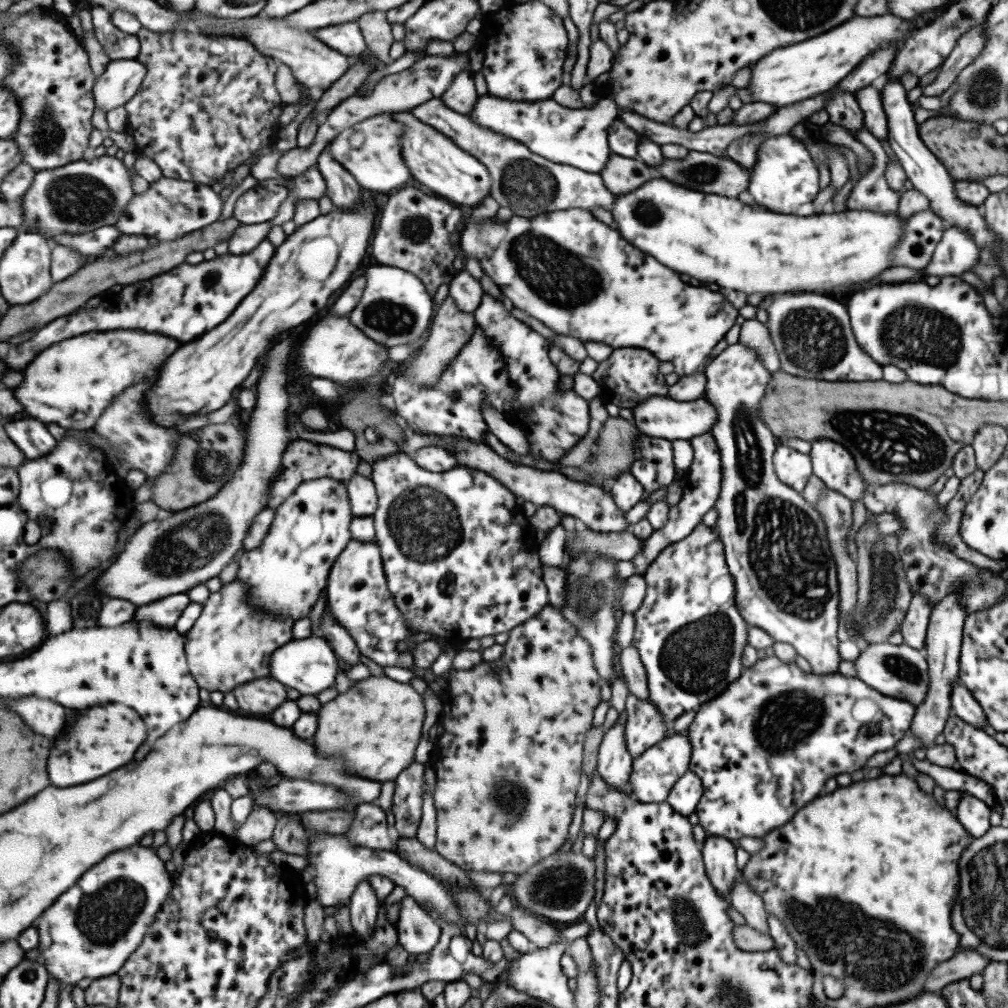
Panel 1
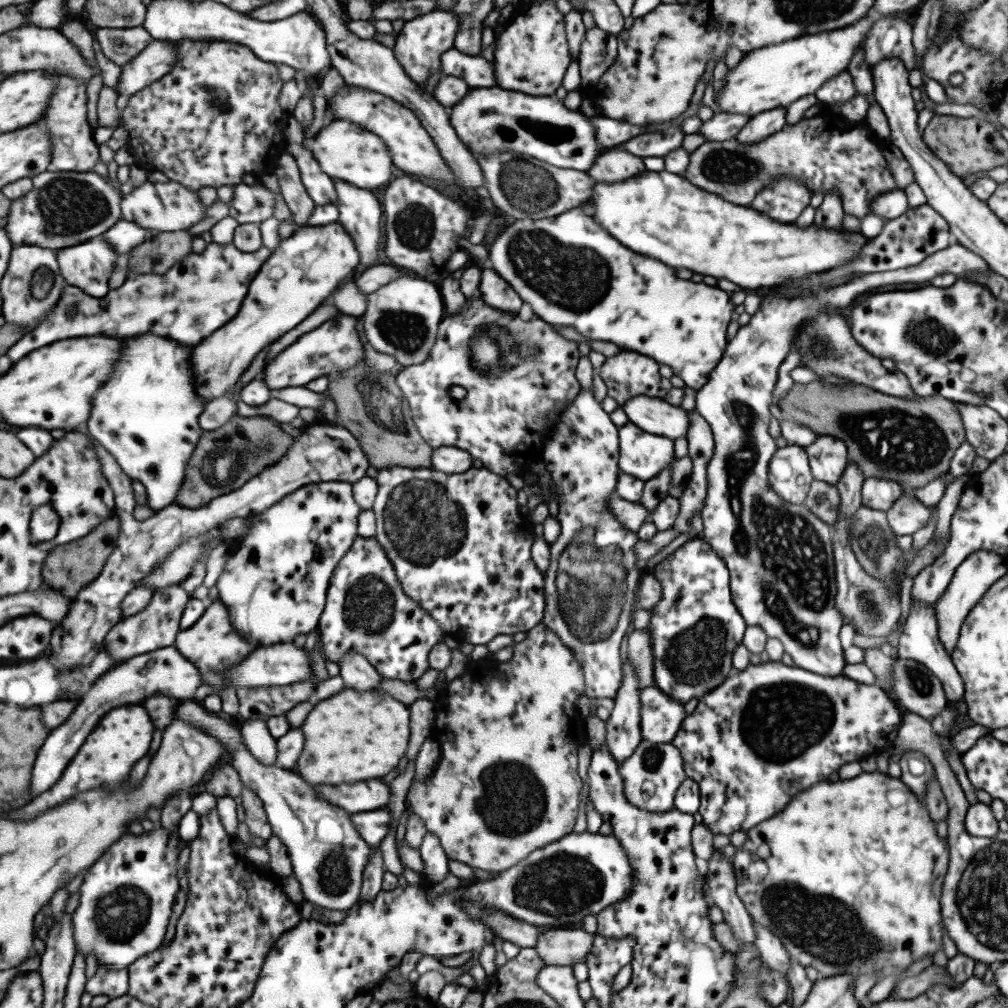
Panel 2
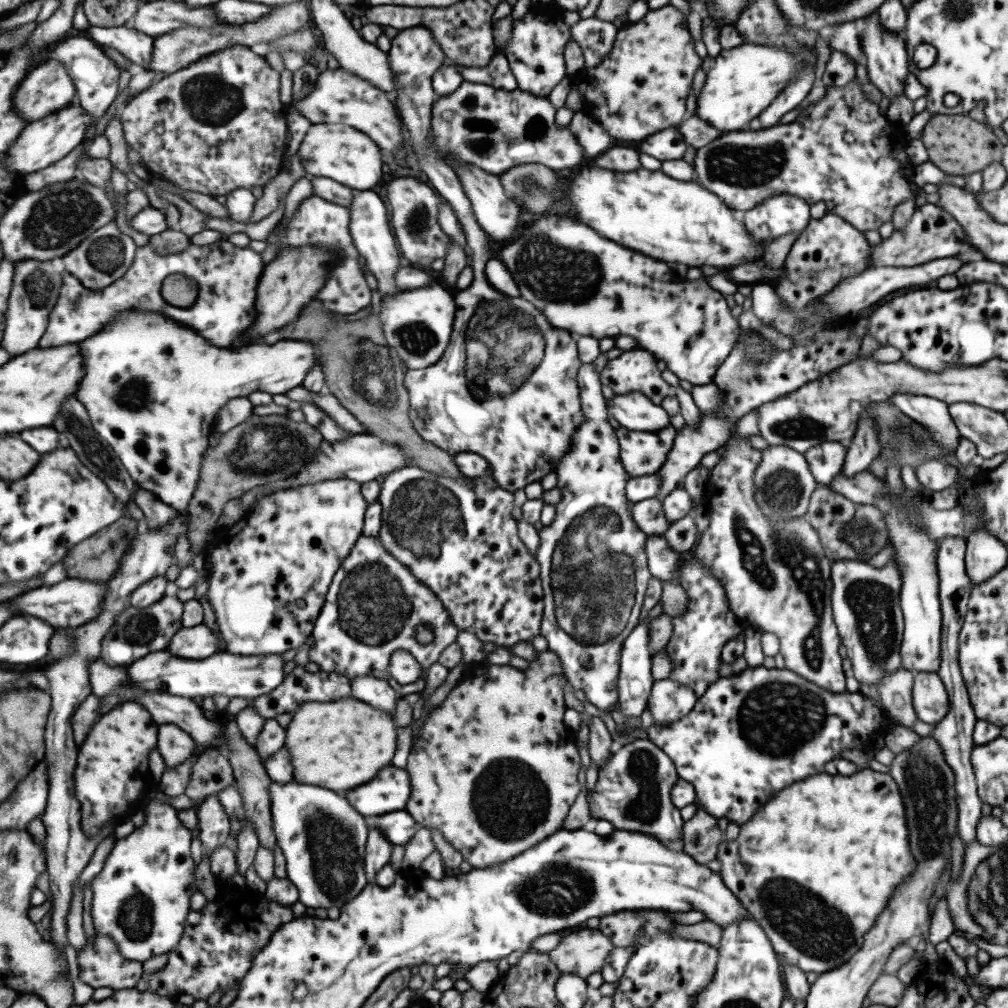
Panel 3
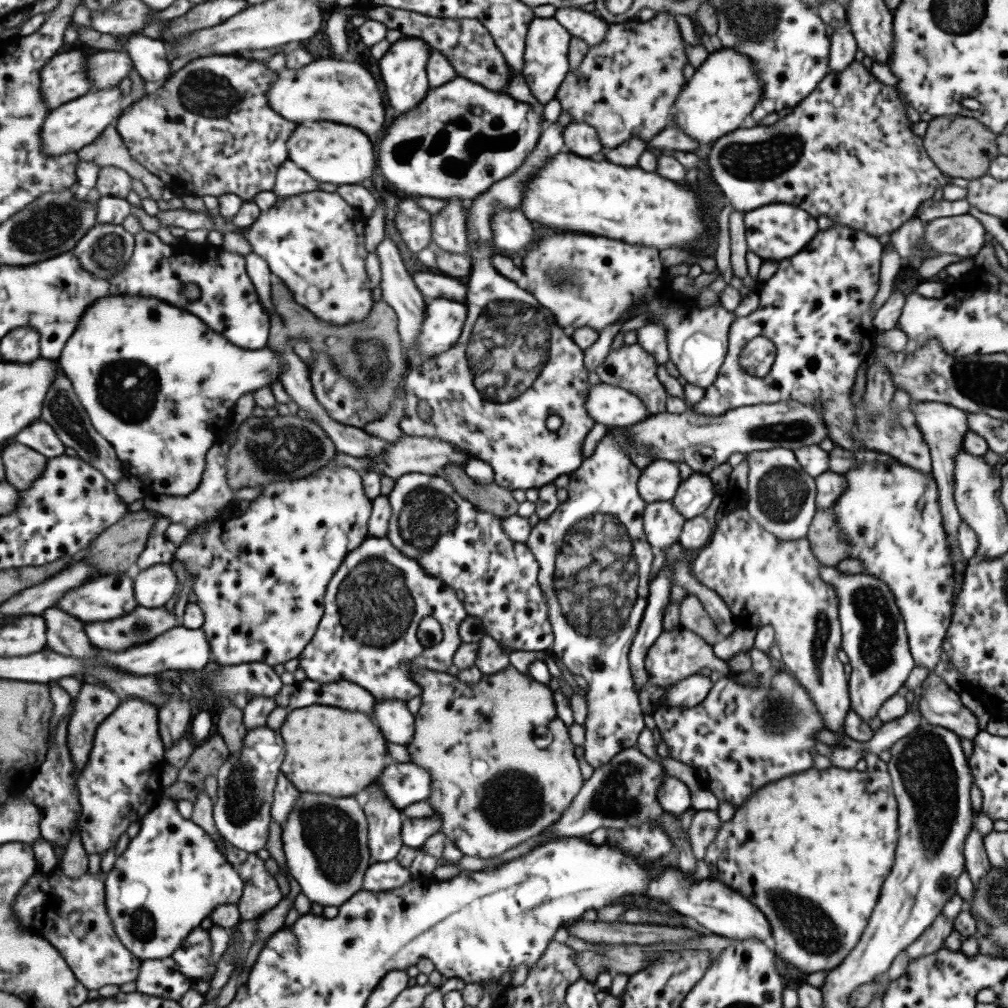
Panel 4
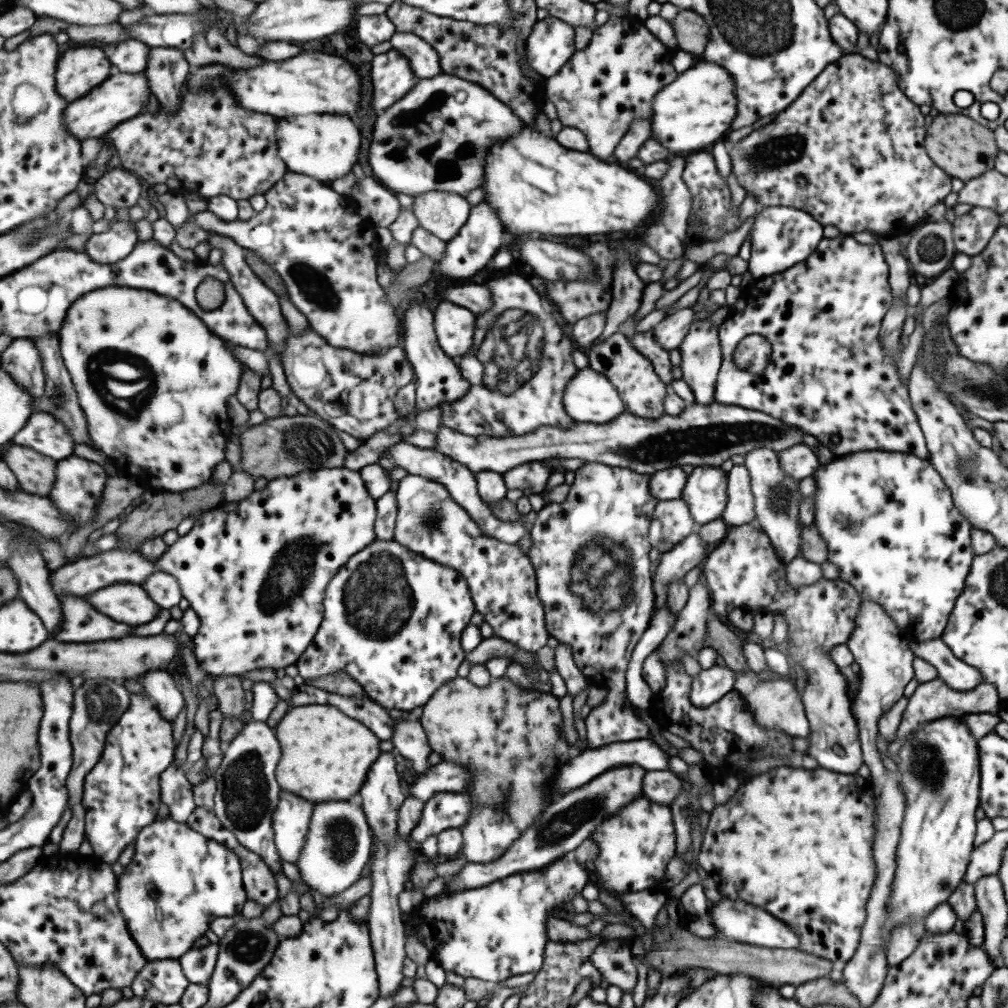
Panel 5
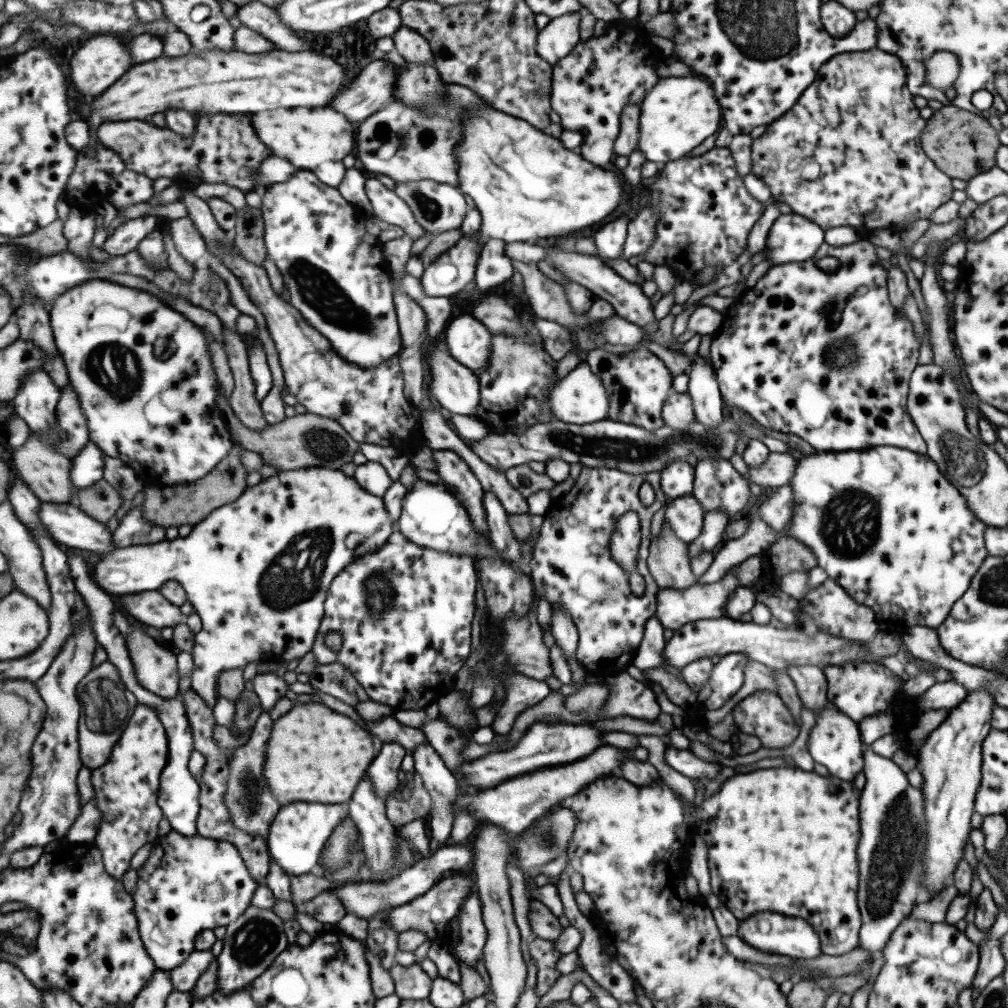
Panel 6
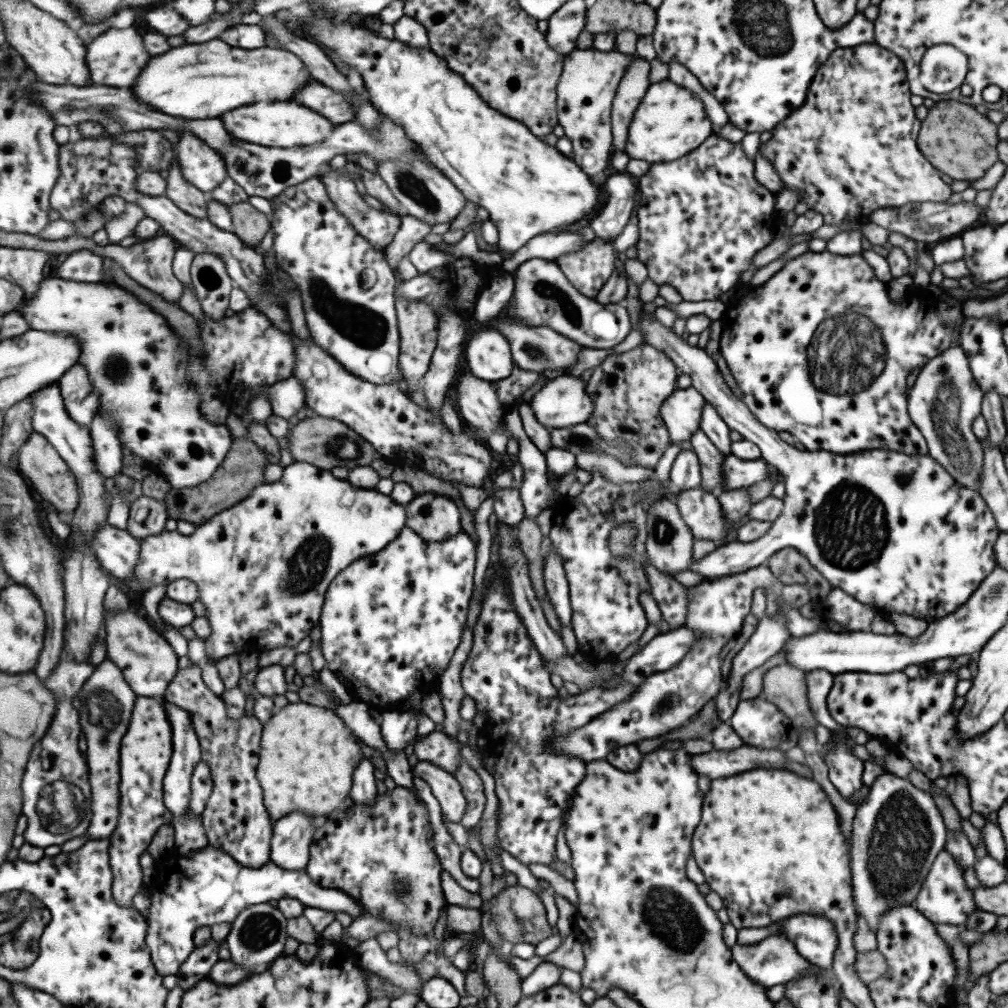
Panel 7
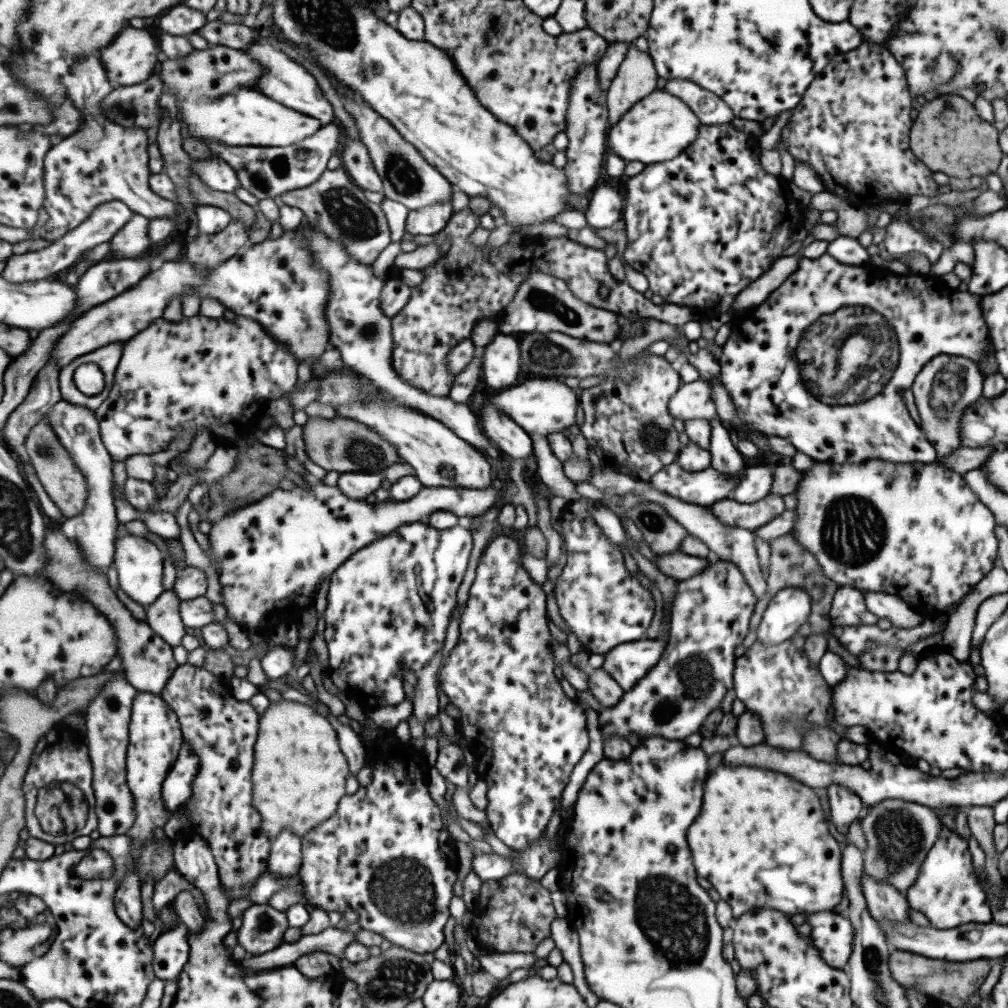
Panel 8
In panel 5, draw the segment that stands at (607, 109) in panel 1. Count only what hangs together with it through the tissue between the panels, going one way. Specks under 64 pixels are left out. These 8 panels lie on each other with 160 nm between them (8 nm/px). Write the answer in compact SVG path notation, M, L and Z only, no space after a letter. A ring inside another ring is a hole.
M443 74L419 79L405 98L391 106L385 114L375 114L374 119L375 136L369 148L368 162L383 185L395 193L413 197L431 190L444 190L464 197L469 190L480 188L488 148L524 127L519 117L487 89L471 81Z

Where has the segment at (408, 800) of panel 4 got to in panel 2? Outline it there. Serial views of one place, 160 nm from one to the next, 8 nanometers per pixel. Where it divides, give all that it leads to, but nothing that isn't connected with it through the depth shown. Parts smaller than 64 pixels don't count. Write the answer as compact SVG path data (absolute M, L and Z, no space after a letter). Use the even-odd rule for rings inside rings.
M371 780L363 784L339 784L339 786L317 784L315 788L331 804L338 804L352 814L379 810L391 800L389 783L385 785L381 780Z

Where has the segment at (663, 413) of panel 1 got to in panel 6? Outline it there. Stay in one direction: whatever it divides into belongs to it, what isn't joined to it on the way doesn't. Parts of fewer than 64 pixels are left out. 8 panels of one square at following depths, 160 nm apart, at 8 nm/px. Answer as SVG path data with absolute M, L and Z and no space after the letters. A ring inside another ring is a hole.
M582 361L552 385L548 403L554 420L578 425L605 419L609 408L609 398L601 379Z

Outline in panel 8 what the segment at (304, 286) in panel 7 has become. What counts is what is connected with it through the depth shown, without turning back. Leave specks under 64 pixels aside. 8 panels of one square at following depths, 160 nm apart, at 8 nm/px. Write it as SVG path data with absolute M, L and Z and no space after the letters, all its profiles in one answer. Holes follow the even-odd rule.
M311 227L311 236L307 238L311 253L315 253L318 266L331 277L331 293L327 305L326 317L330 323L330 342L335 351L343 355L343 361L353 372L368 378L373 384L390 392L400 404L418 408L428 417L442 422L459 438L468 442L485 456L495 458L501 451L482 433L478 418L467 403L455 403L448 395L433 396L420 391L407 382L394 367L394 328L392 318L382 309L382 293L386 288L386 279L375 276L375 266L363 264L355 259L341 242L329 240L319 228Z

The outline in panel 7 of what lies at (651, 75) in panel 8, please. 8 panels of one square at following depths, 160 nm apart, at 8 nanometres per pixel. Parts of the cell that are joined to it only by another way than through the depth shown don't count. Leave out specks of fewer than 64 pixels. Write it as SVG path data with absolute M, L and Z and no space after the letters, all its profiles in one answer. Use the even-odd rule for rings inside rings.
M637 56L631 64L628 64L616 88L611 103L610 127L612 144L617 150L623 150L633 113L651 84L647 80L647 74L649 61Z

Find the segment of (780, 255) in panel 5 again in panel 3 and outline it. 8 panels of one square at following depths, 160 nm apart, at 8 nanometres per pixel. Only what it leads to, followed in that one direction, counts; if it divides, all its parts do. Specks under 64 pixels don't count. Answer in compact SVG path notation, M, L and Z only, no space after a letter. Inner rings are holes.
M775 195L745 211L743 226L759 242L801 234L811 219L808 204L795 195Z

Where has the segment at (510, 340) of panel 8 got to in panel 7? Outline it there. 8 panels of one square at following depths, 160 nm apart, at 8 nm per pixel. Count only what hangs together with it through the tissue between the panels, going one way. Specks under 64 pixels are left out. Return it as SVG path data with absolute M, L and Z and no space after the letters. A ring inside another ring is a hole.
M487 327L471 330L468 335L463 350L465 371L490 383L509 376L515 364L507 340Z

